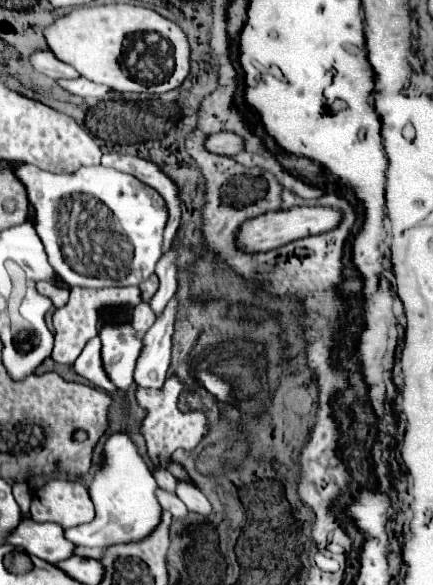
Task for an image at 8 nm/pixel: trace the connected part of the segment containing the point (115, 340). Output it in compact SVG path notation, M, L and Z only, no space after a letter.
M107 322L101 332L103 364L119 390L127 390L133 382L133 370L141 352L141 340L131 322Z

